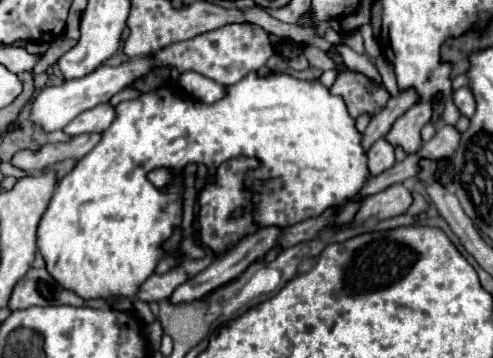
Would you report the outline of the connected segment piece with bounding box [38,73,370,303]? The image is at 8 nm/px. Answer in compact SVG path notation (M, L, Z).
M248 73L240 83L228 87L226 99L220 99L214 105L178 95L174 87L166 85L152 93L144 93L134 101L118 103L116 113L118 117L102 133L102 141L82 157L72 173L60 179L38 225L38 251L46 261L48 273L56 283L80 295L84 301L132 301L140 285L154 273L156 263L164 257L164 239L168 239L172 229L182 223L184 185L182 179L178 179L168 191L158 191L146 179L146 173L156 167L170 167L180 175L188 163L204 163L208 173L214 173L220 163L232 157L246 155L260 159L262 165L246 173L246 187L254 191L254 219L262 227L290 227L320 215L328 207L344 207L370 177L354 119L348 115L344 101L330 95L318 81L300 81L280 73L268 77Z

